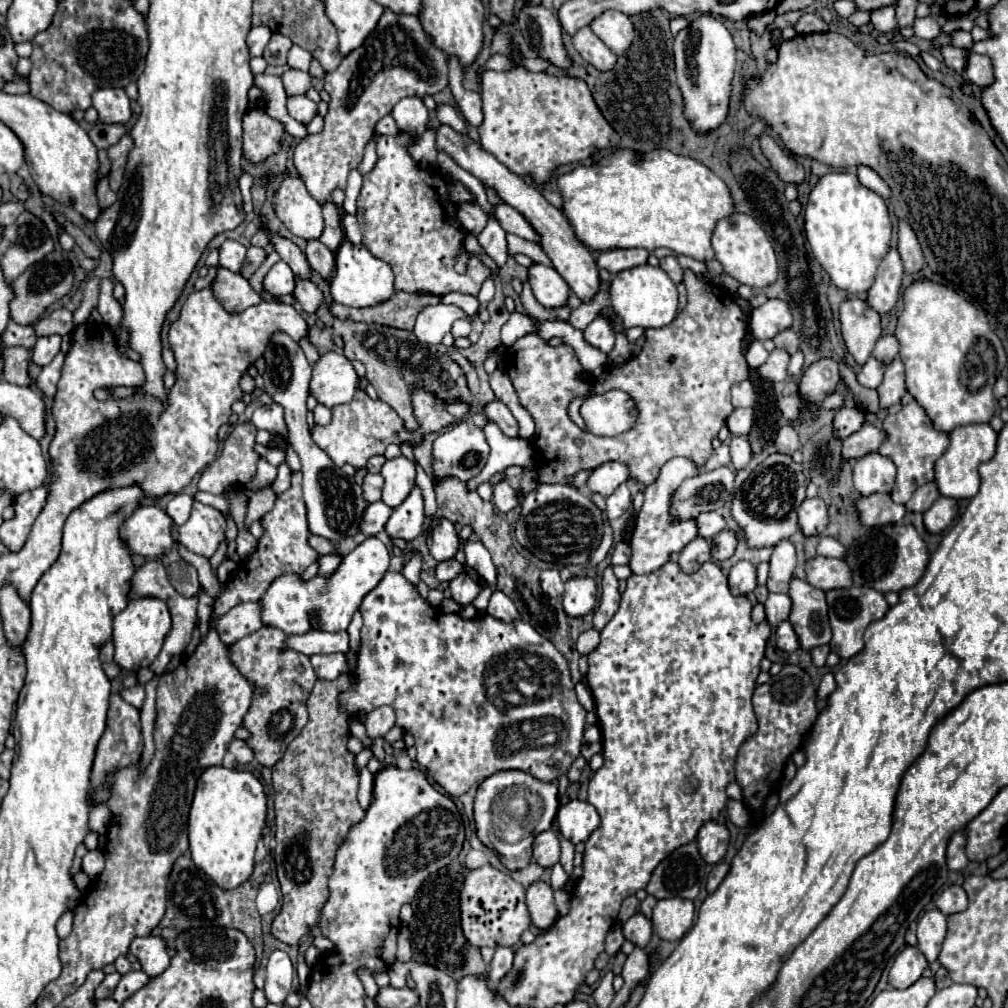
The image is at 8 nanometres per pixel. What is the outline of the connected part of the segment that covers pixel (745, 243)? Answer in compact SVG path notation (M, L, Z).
M733 212L731 216L719 220L713 230L711 244L713 244L715 260L719 260L725 274L733 276L737 282L747 284L751 288L753 286L763 288L773 284L773 280L777 280L777 258L773 246L769 244L765 232L761 232L761 226L751 216Z

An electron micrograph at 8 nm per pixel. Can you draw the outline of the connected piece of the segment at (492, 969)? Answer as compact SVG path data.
M499 946L495 948L495 956L489 964L489 972L487 972L487 982L489 986L497 986L501 976L505 976L509 972L509 968L513 966L513 950L507 946Z

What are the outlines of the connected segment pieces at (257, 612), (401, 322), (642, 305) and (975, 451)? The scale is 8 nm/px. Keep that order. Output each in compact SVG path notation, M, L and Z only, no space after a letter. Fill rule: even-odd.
M245 602L235 608L231 608L227 614L211 618L209 628L215 628L219 632L219 638L223 644L233 644L239 638L257 632L263 628L261 624L261 606L257 602Z
M397 292L389 300L377 304L377 306L349 308L349 306L341 306L341 304L331 304L329 310L335 318L341 318L341 320L361 320L361 322L411 330L415 324L415 304L437 304L437 302L439 302L439 298L435 298L435 296Z
M649 264L623 270L611 280L611 308L621 320L623 328L629 330L633 326L641 328L663 328L671 324L677 316L677 286L669 280L669 276L661 268L653 268Z
M969 424L955 428L949 434L949 446L943 452L943 456L935 462L935 486L941 496L947 498L973 498L979 490L979 472L977 466L983 462L989 462L995 454L997 444L997 432L989 424Z

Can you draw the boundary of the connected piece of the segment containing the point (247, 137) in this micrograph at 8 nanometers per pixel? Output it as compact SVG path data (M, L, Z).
M253 106L243 116L243 156L251 164L261 164L281 150L285 126L271 118L265 106Z

